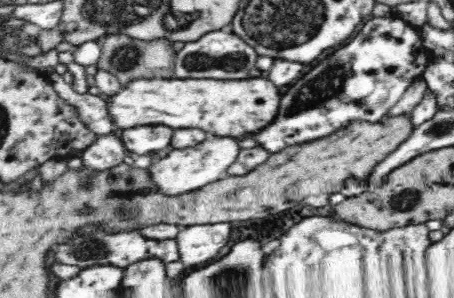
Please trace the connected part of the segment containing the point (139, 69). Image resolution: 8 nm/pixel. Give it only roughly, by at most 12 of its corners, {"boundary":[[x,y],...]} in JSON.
{"boundary":[[103,38],[97,67],[119,83],[139,75],[173,75],[169,39]]}

